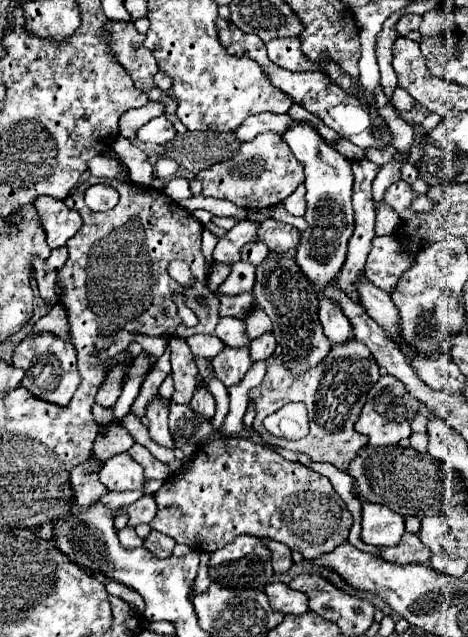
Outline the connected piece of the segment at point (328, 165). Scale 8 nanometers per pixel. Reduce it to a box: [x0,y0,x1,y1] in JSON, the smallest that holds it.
[282,123,354,287]

